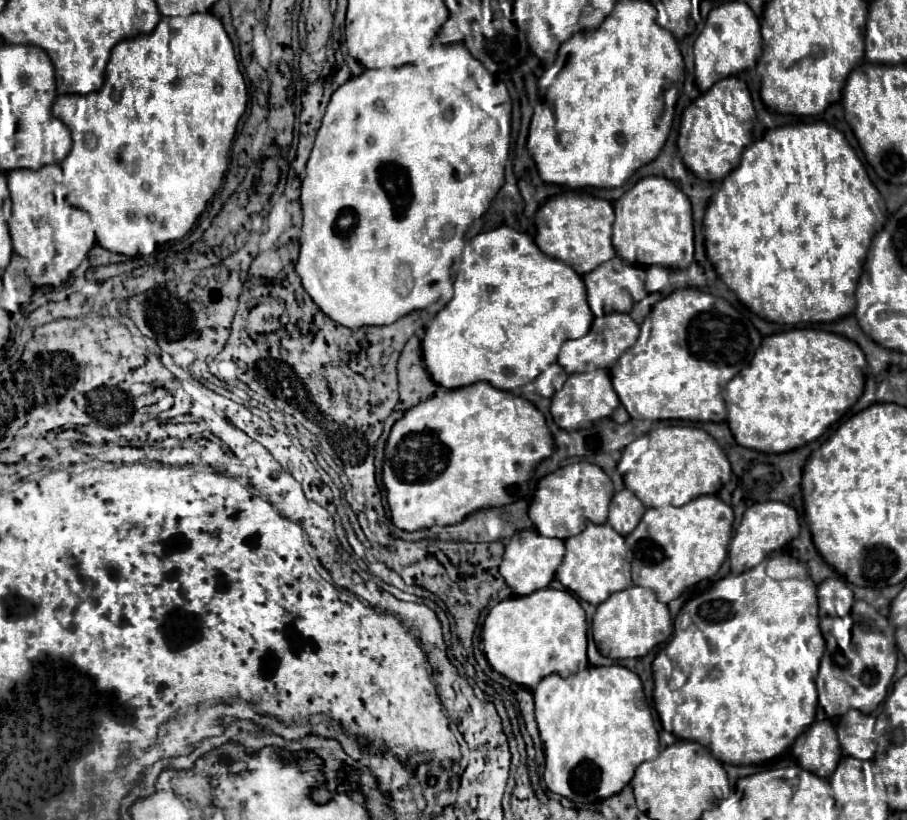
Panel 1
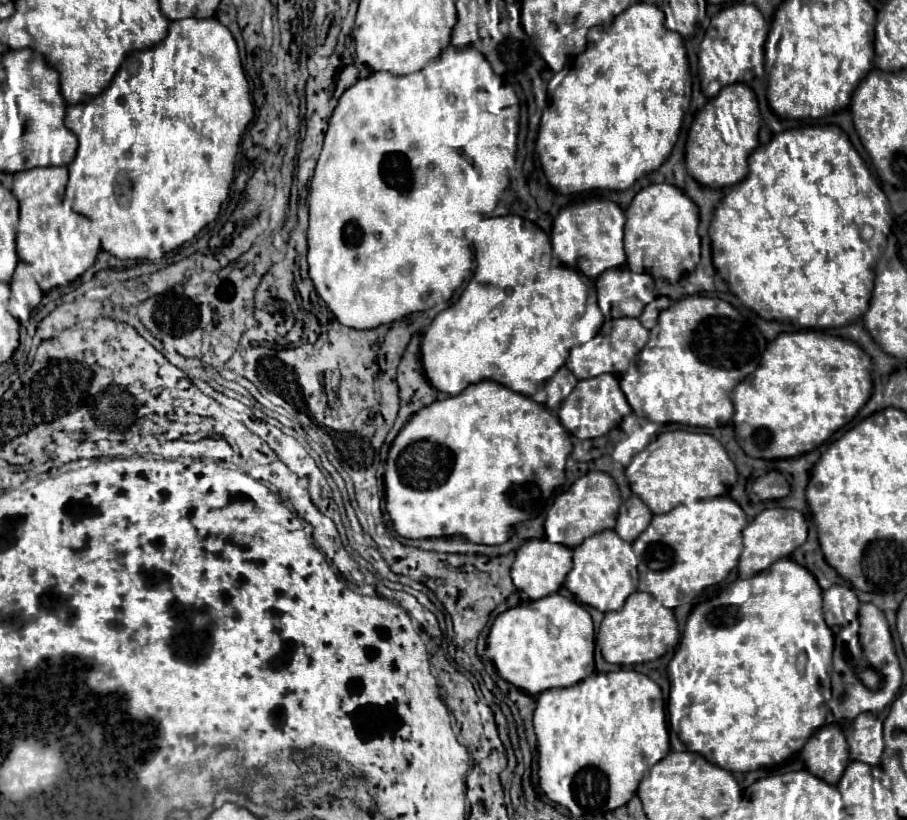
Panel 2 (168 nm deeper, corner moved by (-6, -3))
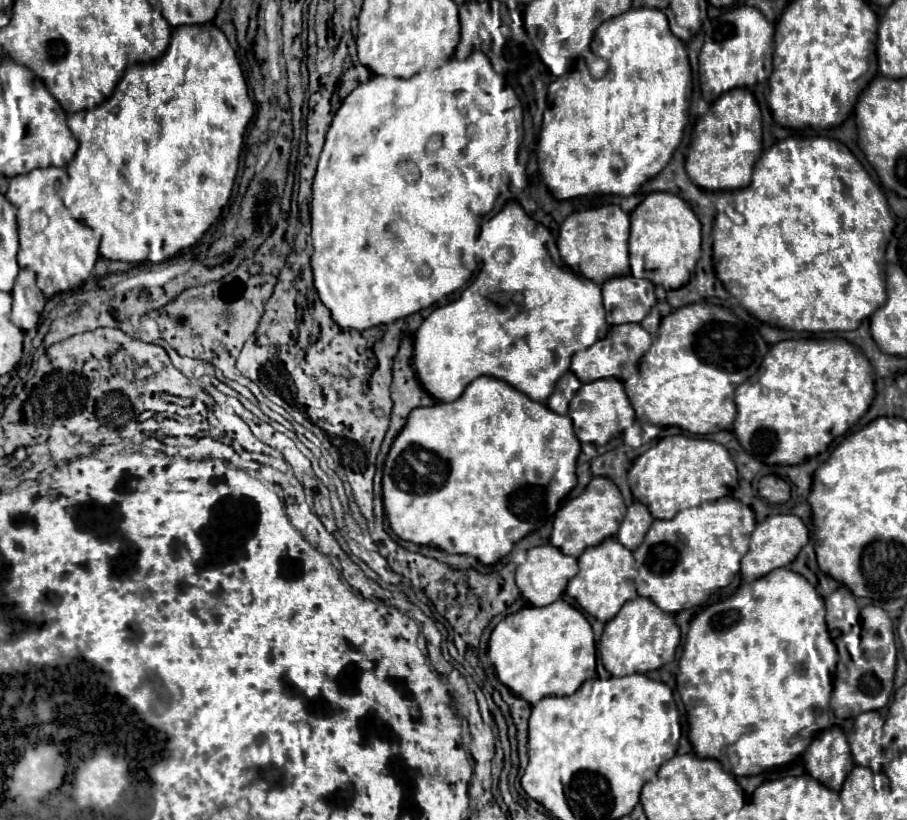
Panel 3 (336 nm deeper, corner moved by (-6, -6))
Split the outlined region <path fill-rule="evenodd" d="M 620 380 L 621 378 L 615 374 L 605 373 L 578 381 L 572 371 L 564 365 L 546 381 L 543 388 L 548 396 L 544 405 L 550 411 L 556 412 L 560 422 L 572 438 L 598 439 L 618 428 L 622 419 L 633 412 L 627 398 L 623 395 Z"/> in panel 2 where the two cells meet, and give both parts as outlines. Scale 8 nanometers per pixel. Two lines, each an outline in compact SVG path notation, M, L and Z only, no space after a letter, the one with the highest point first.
M565 365L558 369L558 372L548 379L543 387L548 395L544 404L545 407L552 412L556 412L562 405L562 401L572 392L577 382L579 381L576 376Z
M605 373L577 382L572 392L562 401L562 405L556 411L560 422L572 438L598 439L618 428L622 419L628 414L632 414L632 407L621 390L620 380L621 378L615 374Z

